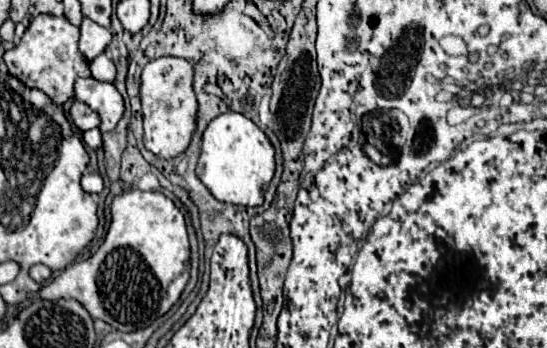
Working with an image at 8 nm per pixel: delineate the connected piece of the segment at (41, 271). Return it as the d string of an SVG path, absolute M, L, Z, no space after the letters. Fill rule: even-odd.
M37 264L37 266L33 266L33 268L29 270L29 276L31 276L35 282L45 284L45 282L49 282L49 280L53 278L53 270L47 268L47 266L43 266L43 264Z

